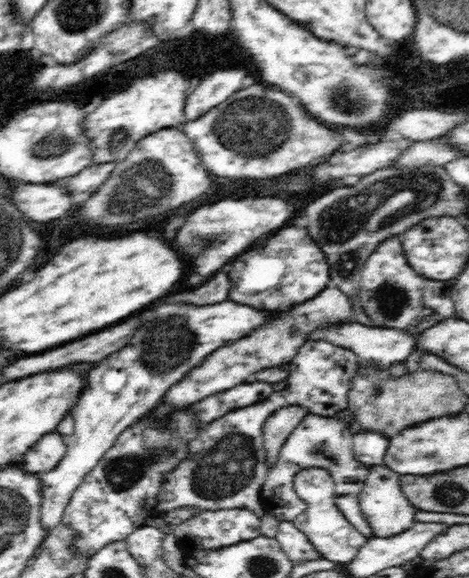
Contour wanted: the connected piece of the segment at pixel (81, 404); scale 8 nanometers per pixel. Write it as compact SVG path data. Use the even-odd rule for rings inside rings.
M232 300L212 306L162 304L140 324L124 348L97 361L87 374L86 388L69 410L75 421L74 432L63 438L66 454L54 470L38 475L42 497L41 525L48 534L61 522L73 492L106 451L114 446L121 432L150 412L176 382L188 376L192 368L200 366L214 350L260 329L273 318L273 314Z

